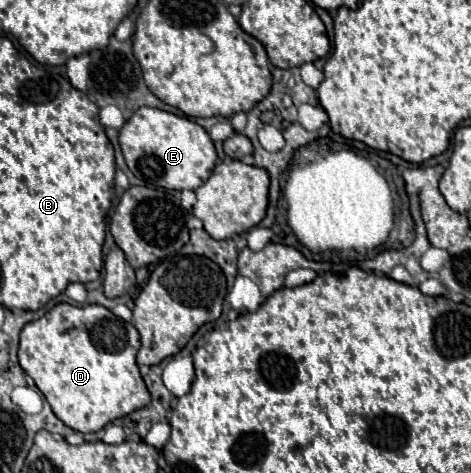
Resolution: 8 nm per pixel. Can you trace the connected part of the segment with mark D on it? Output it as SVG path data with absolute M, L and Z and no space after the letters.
M63 302L63 304L57 304L55 308L51 308L43 318L39 318L39 320L35 320L35 322L29 322L29 324L21 330L19 364L21 364L21 368L35 380L37 388L45 394L45 398L47 398L47 402L51 404L51 410L55 412L55 416L57 416L59 420L63 420L69 428L73 428L73 430L85 434L85 432L97 432L97 430L101 430L103 426L107 426L109 422L113 422L113 420L117 420L117 418L123 418L123 416L127 416L127 414L131 414L131 412L135 412L135 410L139 410L139 408L143 408L143 406L147 406L147 404L151 402L151 394L149 394L149 390L147 390L147 386L145 386L145 382L143 382L143 378L141 378L141 374L139 374L137 362L135 362L137 350L139 350L139 332L135 330L135 326L133 326L131 322L123 322L123 320L117 318L111 310L107 310L105 306L99 306L99 304L89 304L89 306L79 308L79 306L71 306L71 304L65 304L65 302Z

